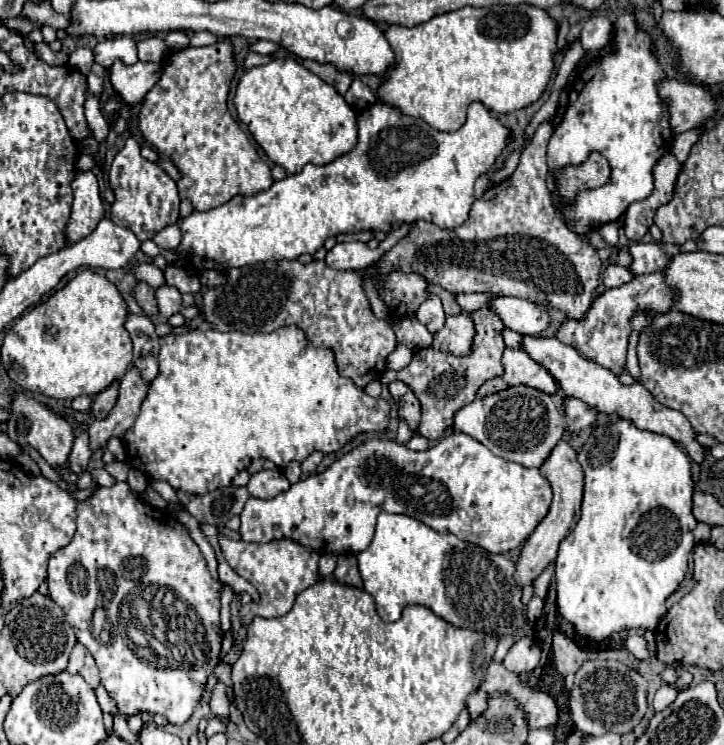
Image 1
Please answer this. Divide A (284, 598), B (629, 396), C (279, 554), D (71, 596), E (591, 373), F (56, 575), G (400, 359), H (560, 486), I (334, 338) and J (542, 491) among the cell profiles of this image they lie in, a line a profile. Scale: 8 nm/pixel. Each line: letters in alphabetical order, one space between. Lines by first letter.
A C
B E
D F
G
H
I
J

